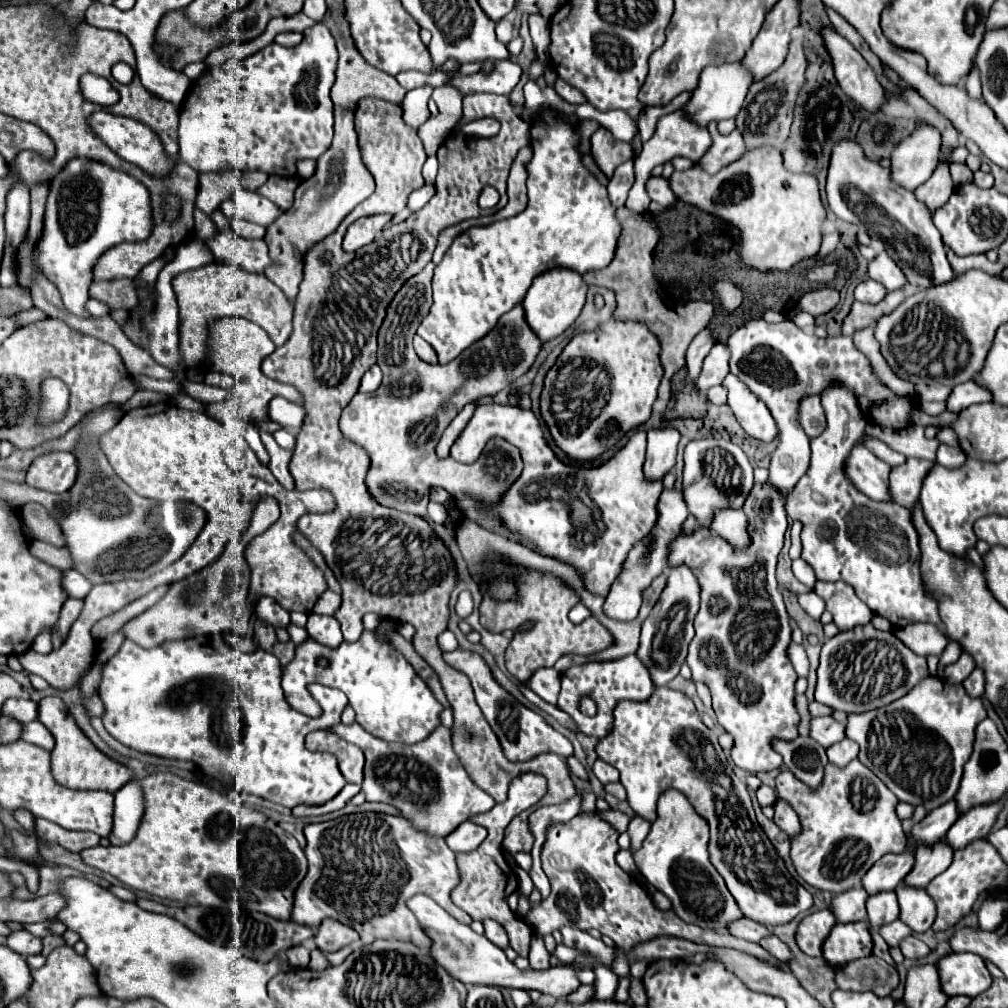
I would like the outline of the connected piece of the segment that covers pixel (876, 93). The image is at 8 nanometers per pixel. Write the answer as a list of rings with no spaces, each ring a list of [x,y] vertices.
[[[824,29],[822,37],[832,55],[834,73],[842,91],[852,97],[862,109],[876,113],[886,103],[886,93],[876,79],[874,69],[864,57],[836,31]]]

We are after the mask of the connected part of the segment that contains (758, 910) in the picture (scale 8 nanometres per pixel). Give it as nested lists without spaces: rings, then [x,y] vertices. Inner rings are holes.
[[[662,687],[652,693],[646,701],[620,701],[614,707],[614,725],[606,737],[602,737],[596,745],[596,753],[606,763],[614,765],[620,771],[620,783],[628,791],[628,803],[630,807],[646,817],[646,821],[654,821],[656,813],[656,801],[658,797],[668,789],[674,787],[682,791],[692,807],[708,821],[710,825],[710,859],[712,865],[718,869],[718,873],[724,877],[730,893],[738,901],[742,913],[748,919],[754,919],[766,927],[776,927],[792,921],[800,913],[808,911],[814,905],[812,893],[806,891],[786,869],[782,857],[776,853],[770,839],[764,835],[762,827],[756,821],[752,801],[746,789],[746,783],[742,783],[734,771],[732,765],[728,765],[728,759],[718,745],[718,737],[712,729],[708,729],[694,703],[680,691]]]

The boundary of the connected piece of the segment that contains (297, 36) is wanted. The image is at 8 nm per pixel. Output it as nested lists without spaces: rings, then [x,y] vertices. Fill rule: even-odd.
[[[280,33],[280,35],[276,35],[274,41],[280,45],[286,45],[286,47],[294,47],[302,41],[302,33]]]

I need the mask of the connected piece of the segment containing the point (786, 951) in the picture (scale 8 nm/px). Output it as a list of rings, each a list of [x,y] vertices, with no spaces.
[[[776,935],[762,939],[762,941],[760,941],[760,947],[764,947],[774,959],[790,965],[790,961],[792,961],[792,951],[790,951],[790,947],[788,947],[782,939],[778,939]]]

